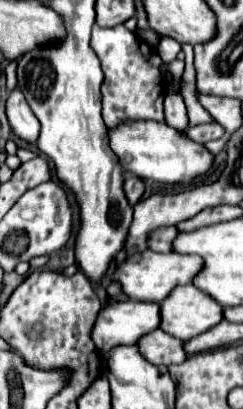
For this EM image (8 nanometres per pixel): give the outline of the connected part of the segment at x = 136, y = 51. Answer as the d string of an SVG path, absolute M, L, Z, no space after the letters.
M124 26L116 28L92 28L92 42L96 56L102 62L104 82L102 82L102 118L108 128L116 128L122 122L138 120L164 120L162 102L164 102L164 80L160 76L160 56L158 52L140 40L134 32Z

